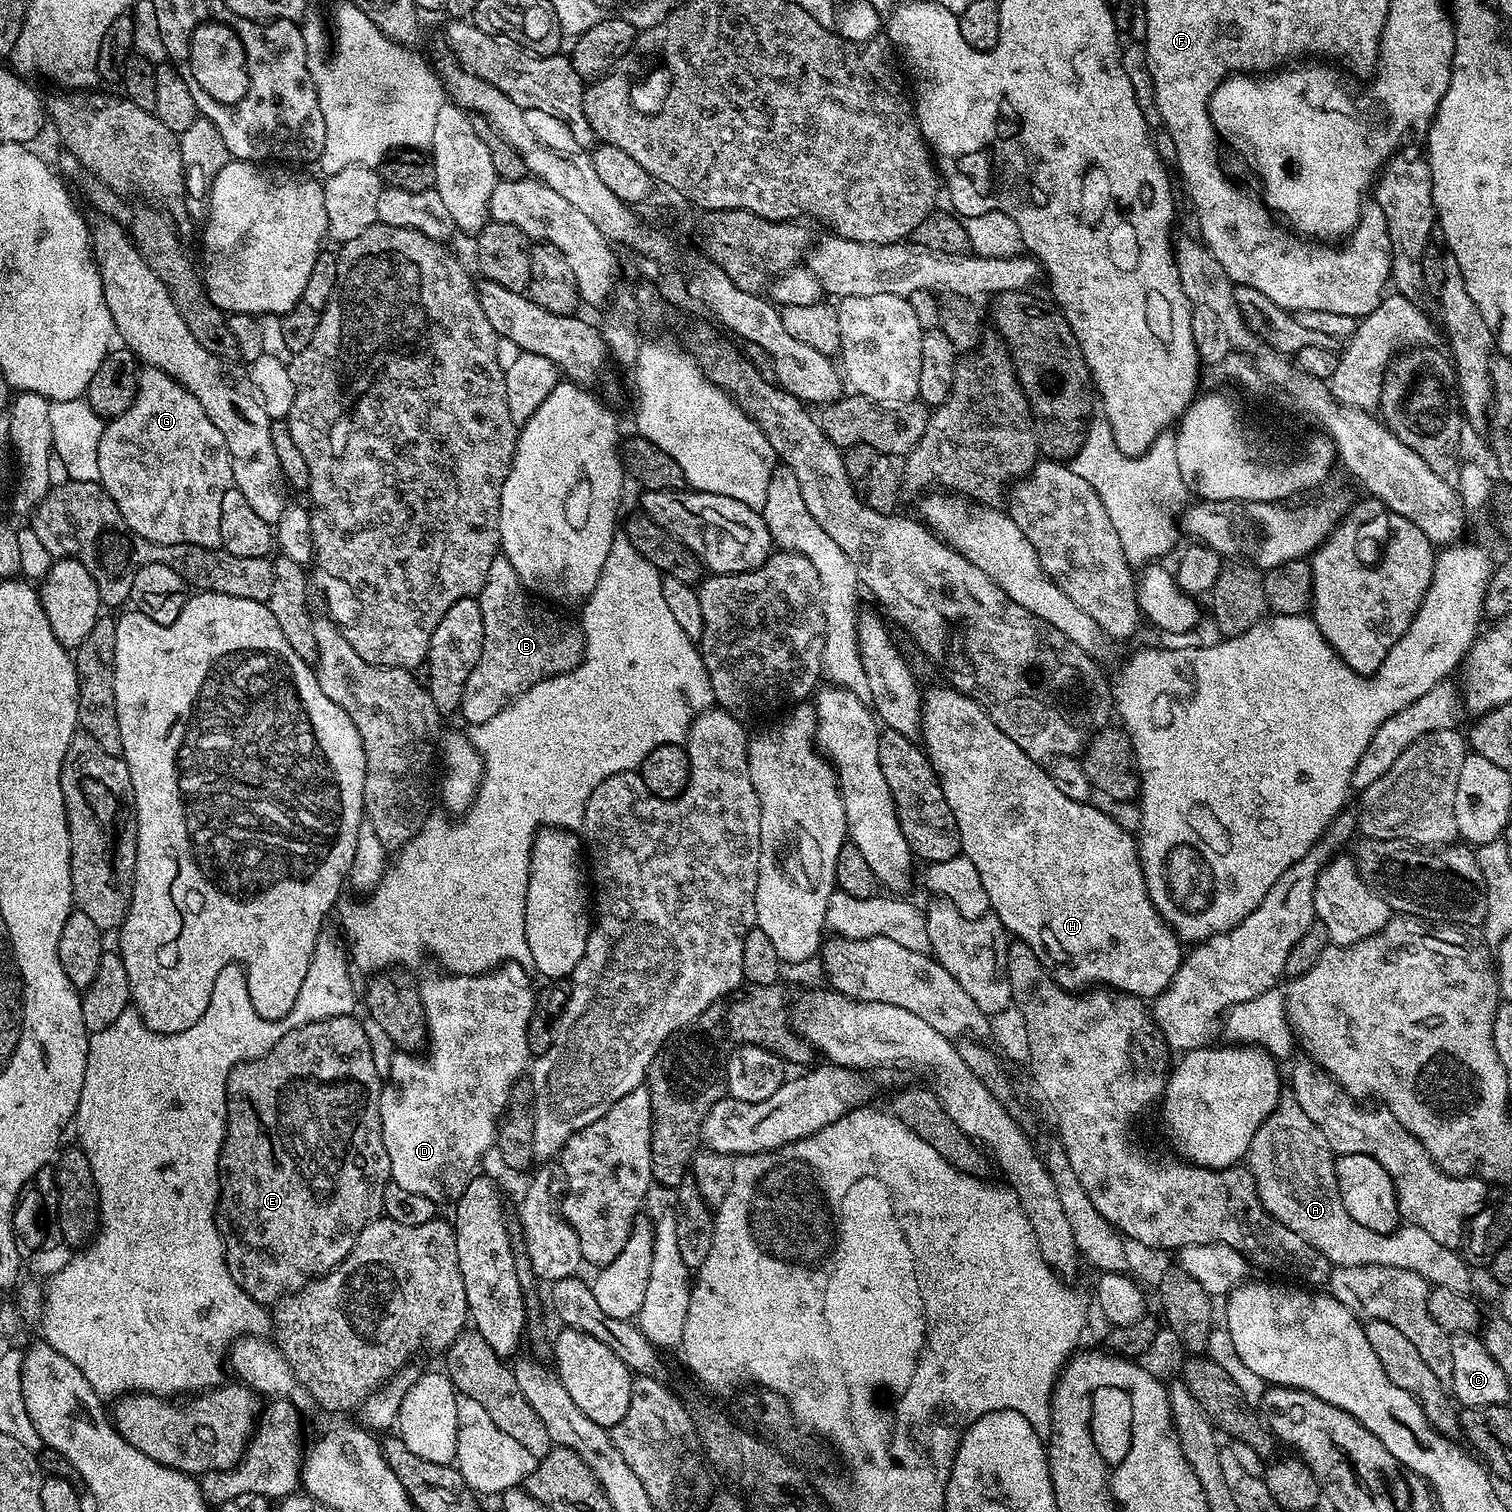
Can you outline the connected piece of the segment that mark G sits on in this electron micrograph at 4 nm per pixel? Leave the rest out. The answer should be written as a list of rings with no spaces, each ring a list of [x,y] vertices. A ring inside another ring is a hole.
[[[141,367],[136,377],[136,397],[130,410],[126,410],[120,416],[111,417],[105,423],[102,442],[98,442],[98,470],[100,471],[98,482],[108,491],[110,498],[114,498],[122,518],[128,524],[128,529],[135,535],[146,538],[151,544],[193,544],[207,548],[220,547],[222,494],[226,494],[226,490],[233,487],[230,450],[226,446],[226,438],[222,438],[222,430],[218,430],[218,426],[210,422],[210,414],[202,410],[202,402],[198,402],[198,398],[194,398],[190,390],[182,387],[173,376],[166,374],[161,368]]]

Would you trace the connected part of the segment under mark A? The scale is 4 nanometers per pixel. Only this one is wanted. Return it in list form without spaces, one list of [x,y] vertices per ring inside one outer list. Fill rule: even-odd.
[[[1295,1098],[1281,1099],[1273,1112],[1258,1126],[1257,1133],[1249,1144],[1246,1155],[1248,1173],[1254,1178],[1258,1198],[1262,1206],[1274,1219],[1282,1222],[1294,1234],[1306,1238],[1316,1252],[1323,1254],[1335,1267],[1342,1266],[1398,1266],[1402,1270],[1414,1270],[1429,1285],[1449,1288],[1455,1292],[1464,1292],[1468,1284],[1468,1268],[1464,1265],[1465,1257],[1455,1248],[1442,1246],[1442,1242],[1430,1238],[1426,1230],[1405,1223],[1395,1232],[1378,1234],[1374,1230],[1366,1230],[1366,1226],[1358,1226],[1350,1214],[1346,1214],[1346,1206],[1342,1206],[1342,1198],[1338,1194],[1336,1181],[1336,1156],[1332,1147],[1326,1142],[1326,1134],[1306,1118],[1306,1110],[1298,1106]]]

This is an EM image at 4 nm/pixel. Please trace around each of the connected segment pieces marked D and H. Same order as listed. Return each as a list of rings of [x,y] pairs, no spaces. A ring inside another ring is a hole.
[[[501,964],[500,967],[492,969],[490,972],[483,972],[477,976],[458,976],[455,974],[439,974],[432,976],[428,981],[419,985],[420,997],[424,1003],[424,1016],[428,1019],[427,1043],[440,1048],[429,1060],[423,1060],[420,1054],[413,1054],[408,1050],[400,1050],[392,1057],[392,1065],[386,1077],[386,1083],[380,1089],[380,1121],[382,1122],[382,1138],[386,1146],[386,1154],[390,1158],[390,1170],[392,1171],[391,1183],[403,1186],[405,1190],[411,1190],[413,1194],[426,1194],[426,1198],[437,1202],[449,1200],[455,1202],[466,1190],[466,1186],[472,1181],[476,1168],[483,1158],[484,1152],[492,1152],[496,1142],[496,1130],[498,1127],[498,1117],[508,1107],[508,1096],[512,1092],[514,1085],[529,1071],[530,1057],[528,1058],[528,1028],[533,1027],[532,1013],[538,1007],[538,996],[527,984],[529,971],[521,964]],[[464,1048],[492,1048],[492,1076],[488,1072],[476,1072],[473,1076],[468,1076],[472,1068],[480,1064],[476,1056],[471,1056]]]
[[[932,688],[923,693],[922,703],[920,705],[920,723],[922,725],[922,747],[928,753],[928,760],[932,764],[932,769],[936,771],[936,776],[940,780],[942,790],[946,794],[946,806],[950,806],[950,810],[954,814],[954,822],[958,822],[958,830],[960,831],[960,851],[963,856],[970,858],[970,862],[974,862],[974,870],[978,870],[978,878],[982,878],[982,886],[986,890],[986,898],[988,899],[989,909],[996,915],[1002,922],[1002,926],[1008,931],[1009,937],[1015,938],[1019,943],[1030,946],[1030,950],[1034,950],[1034,954],[1038,958],[1038,962],[1050,974],[1050,978],[1055,982],[1059,988],[1064,988],[1067,992],[1076,992],[1077,990],[1087,989],[1089,986],[1107,986],[1109,989],[1117,992],[1129,992],[1132,996],[1141,998],[1155,998],[1166,990],[1166,986],[1170,986],[1170,982],[1174,978],[1174,974],[1178,974],[1180,969],[1180,961],[1184,959],[1186,952],[1182,947],[1182,941],[1179,936],[1173,932],[1171,926],[1162,919],[1158,914],[1158,910],[1154,906],[1154,902],[1150,902],[1148,897],[1148,883],[1142,874],[1142,866],[1140,865],[1140,849],[1138,847],[1138,840],[1135,835],[1132,836],[1115,820],[1112,816],[1107,816],[1100,808],[1095,808],[1095,803],[1089,802],[1083,804],[1082,802],[1074,802],[1074,798],[1066,798],[1066,794],[1062,794],[1062,790],[1058,790],[1055,780],[1047,771],[1044,772],[1039,763],[1028,757],[1022,749],[1018,746],[1018,742],[1010,742],[1010,738],[1006,734],[1002,734],[1002,730],[998,730],[998,726],[993,722],[990,717],[985,714],[983,706],[977,700],[971,700],[968,696],[964,695],[963,691],[952,688]]]

